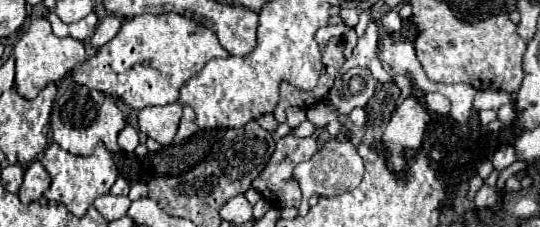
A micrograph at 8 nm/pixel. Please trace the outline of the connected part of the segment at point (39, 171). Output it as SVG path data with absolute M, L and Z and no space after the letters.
M35 161L27 171L25 171L25 179L23 179L23 185L19 189L19 197L23 203L31 203L31 201L37 201L51 185L51 177L49 173L45 171L45 167Z

